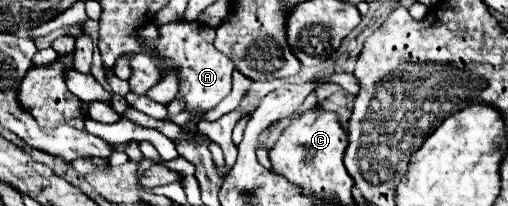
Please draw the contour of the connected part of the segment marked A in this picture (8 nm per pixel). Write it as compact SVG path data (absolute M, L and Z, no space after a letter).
M179 20L179 22L169 22L161 26L159 32L161 32L159 40L145 42L145 44L155 48L169 68L177 66L181 70L179 72L181 88L179 88L177 98L185 100L185 110L201 114L217 106L231 92L231 74L235 66L223 52L217 52L217 48L213 46L215 30L199 20L193 20L193 22Z

